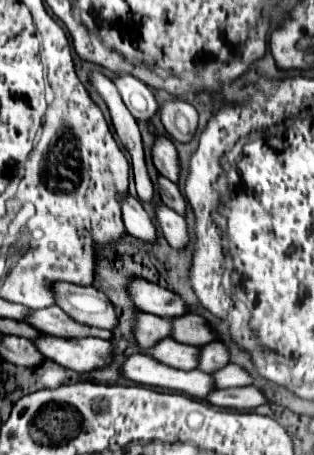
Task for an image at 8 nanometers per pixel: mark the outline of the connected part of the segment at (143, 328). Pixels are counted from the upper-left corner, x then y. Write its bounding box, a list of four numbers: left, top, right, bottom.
[133,312,169,348]

